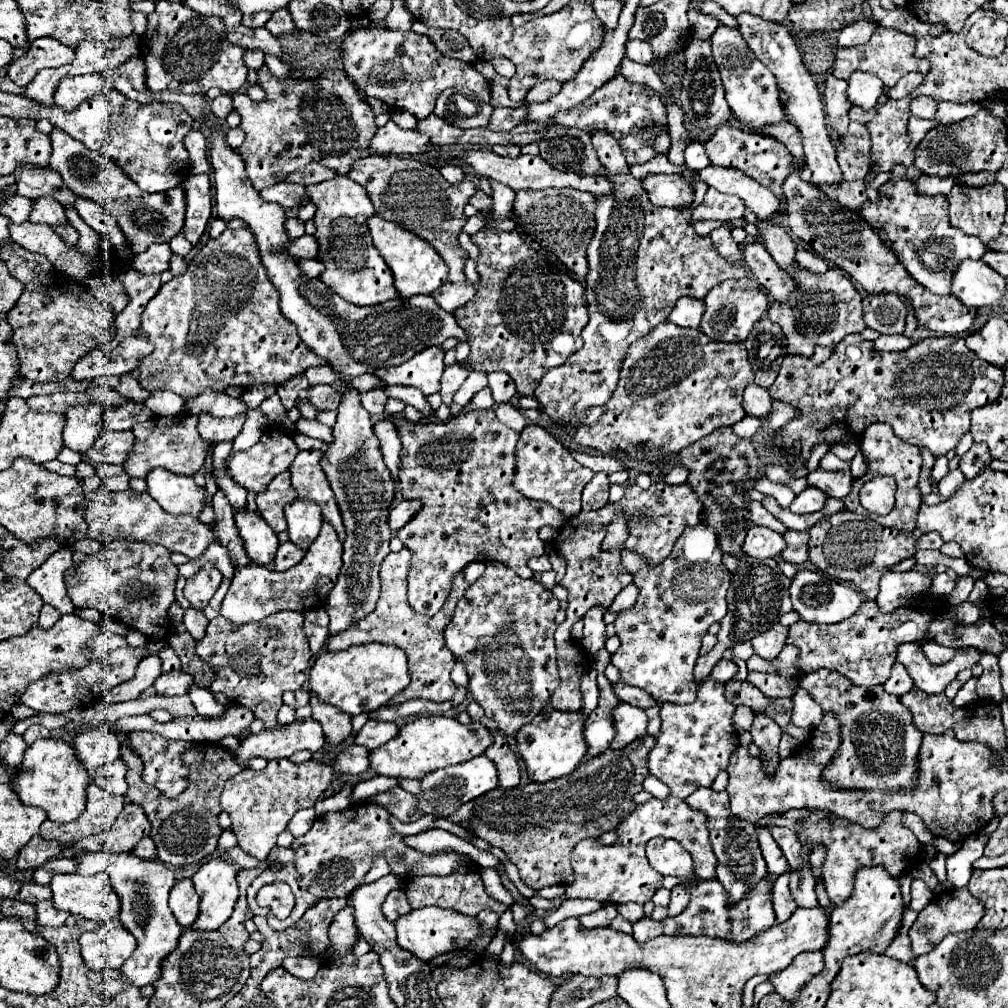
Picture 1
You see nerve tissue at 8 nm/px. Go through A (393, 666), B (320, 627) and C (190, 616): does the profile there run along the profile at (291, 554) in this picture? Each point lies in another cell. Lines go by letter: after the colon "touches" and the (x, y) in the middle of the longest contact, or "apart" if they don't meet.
A: apart
B: apart
C: apart

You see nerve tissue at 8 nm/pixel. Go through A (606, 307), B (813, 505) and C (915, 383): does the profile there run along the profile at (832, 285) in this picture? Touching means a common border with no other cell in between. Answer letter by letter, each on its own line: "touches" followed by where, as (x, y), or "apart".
A: apart
B: apart
C: touches (845, 337)

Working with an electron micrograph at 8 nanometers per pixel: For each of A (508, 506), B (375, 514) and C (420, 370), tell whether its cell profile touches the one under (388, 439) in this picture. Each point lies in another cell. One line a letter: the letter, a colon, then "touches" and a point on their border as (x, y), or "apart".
A: touches (400, 447)
B: touches (382, 452)
C: apart

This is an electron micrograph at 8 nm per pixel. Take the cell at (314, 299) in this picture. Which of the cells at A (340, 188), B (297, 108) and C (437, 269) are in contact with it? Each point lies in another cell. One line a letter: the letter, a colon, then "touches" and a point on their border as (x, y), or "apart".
A: touches (352, 302)
B: touches (246, 171)
C: touches (417, 294)

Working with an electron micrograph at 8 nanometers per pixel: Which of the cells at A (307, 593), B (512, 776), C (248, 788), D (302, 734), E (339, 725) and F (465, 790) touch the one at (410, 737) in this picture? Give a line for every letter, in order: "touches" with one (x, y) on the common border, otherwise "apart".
A: apart
B: touches (491, 743)
C: touches (369, 759)
D: apart
E: apart
F: touches (451, 765)

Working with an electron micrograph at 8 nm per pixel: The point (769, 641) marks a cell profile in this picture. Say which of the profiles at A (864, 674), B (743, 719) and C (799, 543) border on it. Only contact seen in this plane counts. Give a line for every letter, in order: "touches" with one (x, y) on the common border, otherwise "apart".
A: touches (786, 636)
B: apart
C: apart

